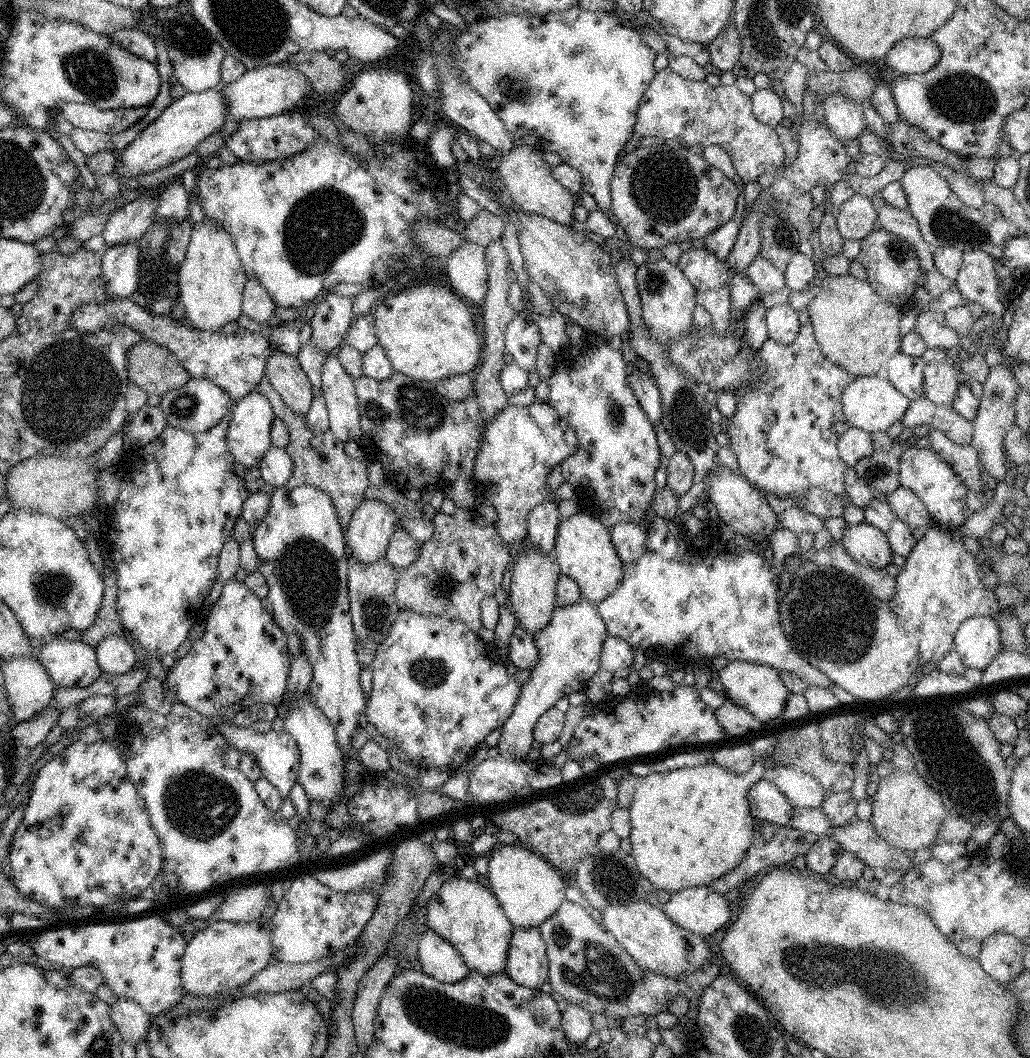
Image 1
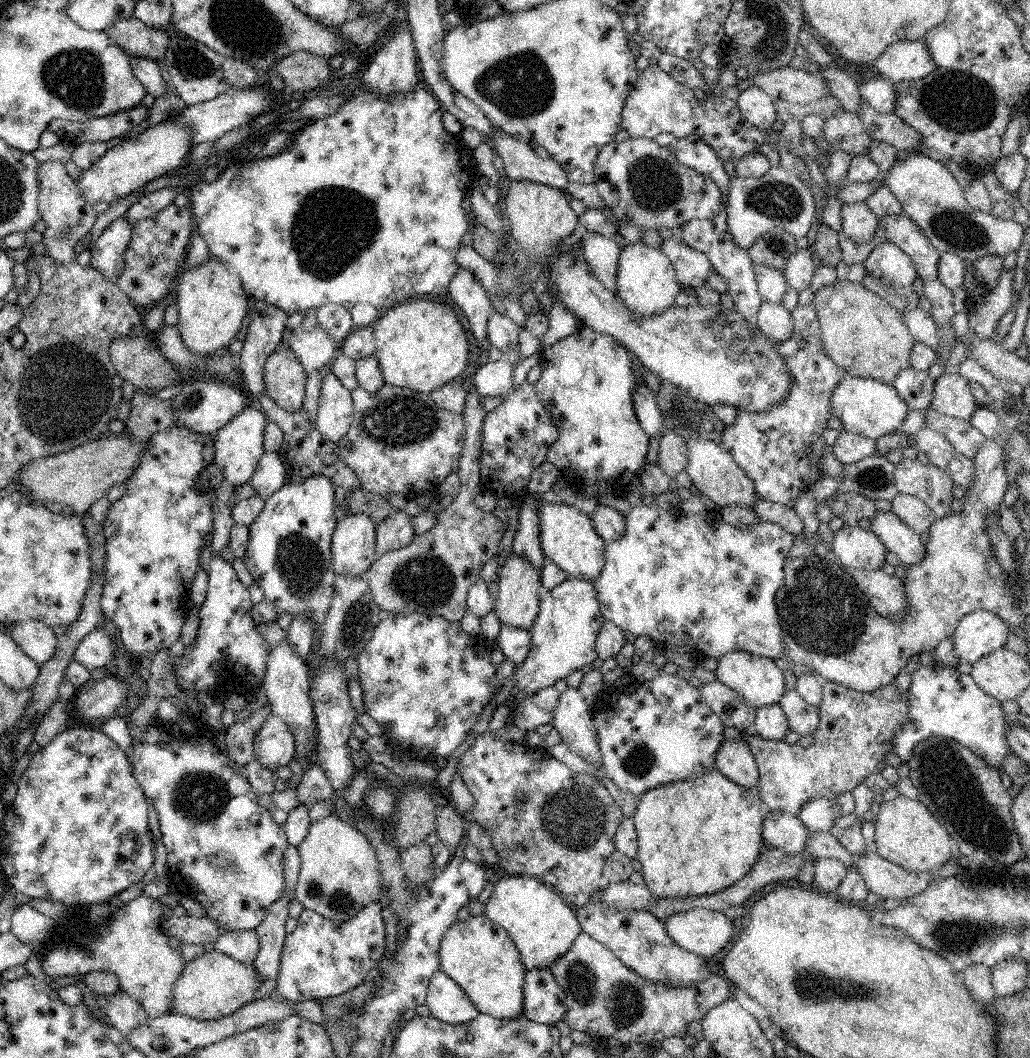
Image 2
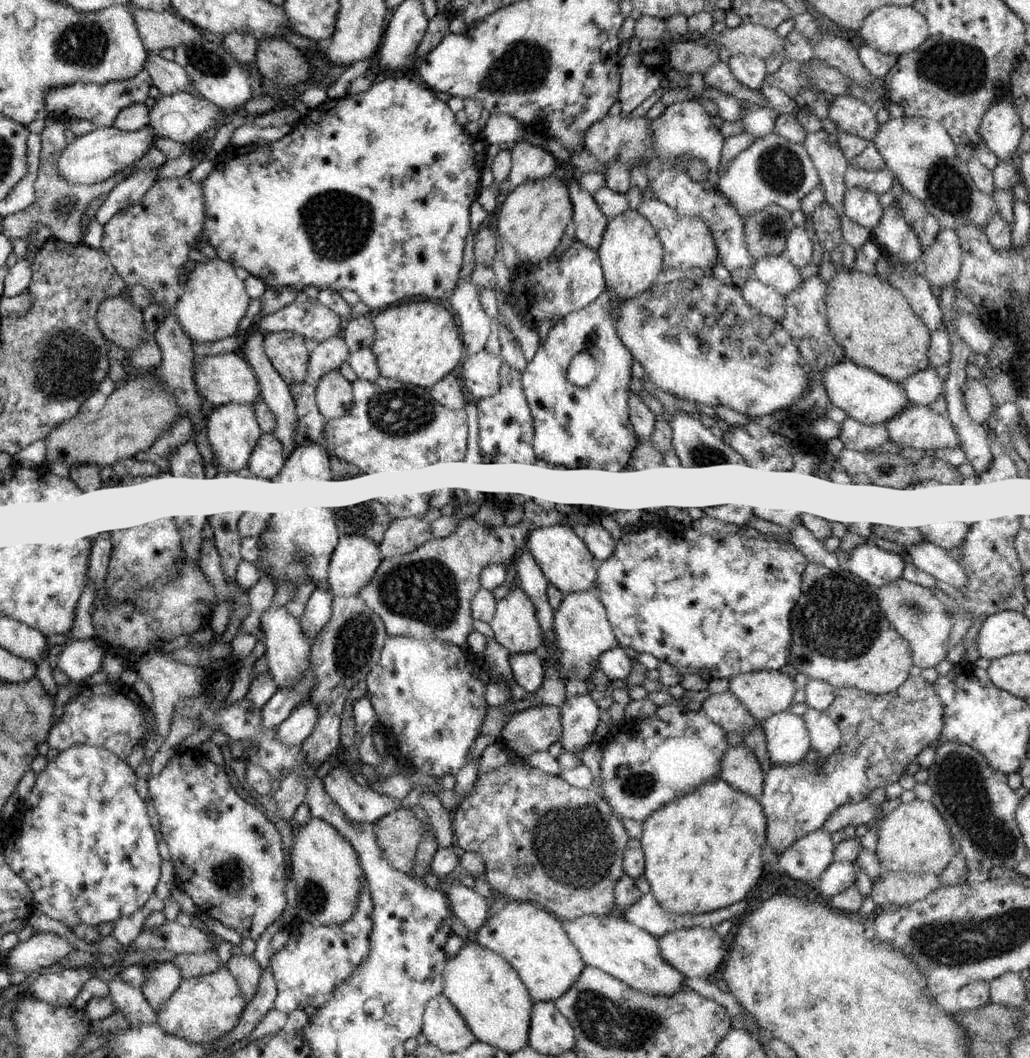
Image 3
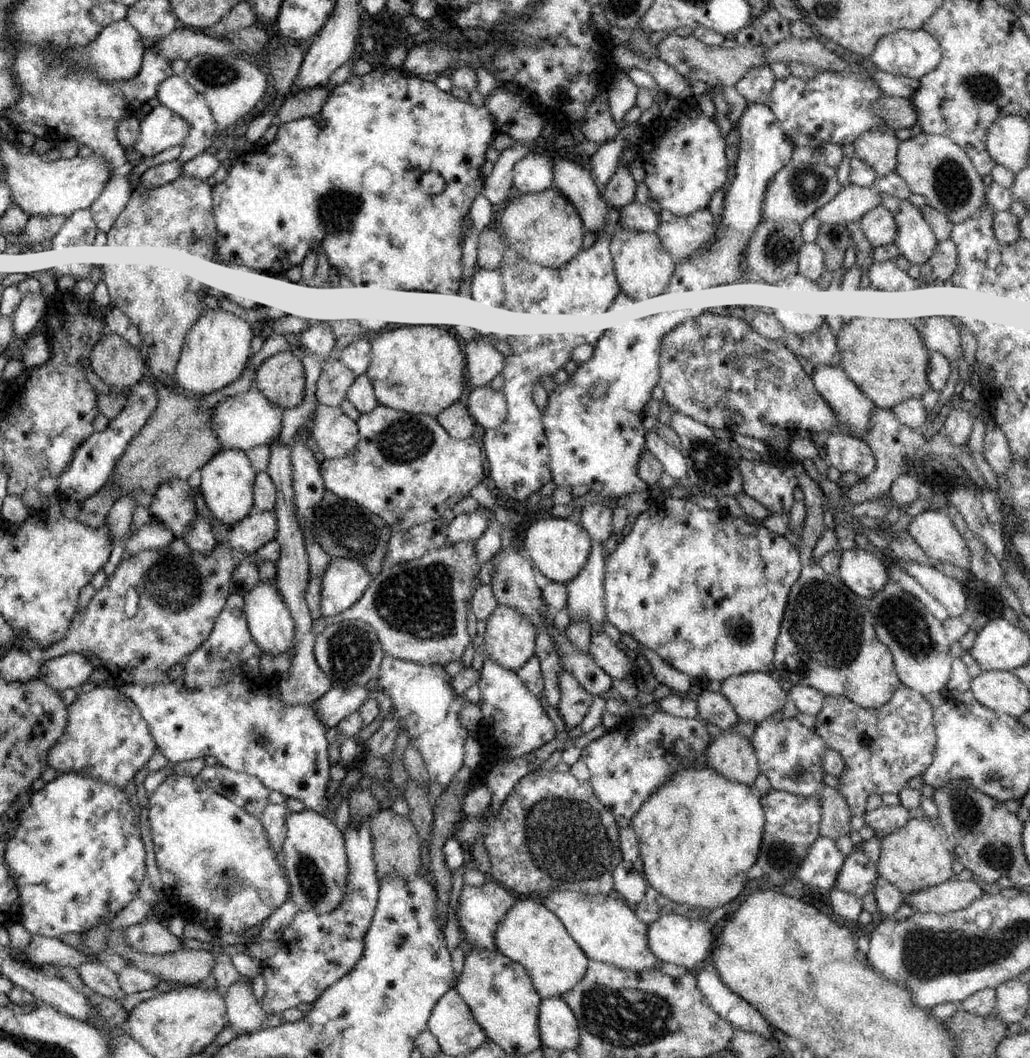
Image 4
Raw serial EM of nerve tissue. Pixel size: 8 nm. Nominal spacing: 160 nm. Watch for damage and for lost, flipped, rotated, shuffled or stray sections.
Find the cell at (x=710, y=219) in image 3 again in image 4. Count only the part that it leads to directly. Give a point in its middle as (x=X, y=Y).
(x=685, y=160)

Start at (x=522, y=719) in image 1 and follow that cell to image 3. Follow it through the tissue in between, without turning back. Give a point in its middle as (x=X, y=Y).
(x=583, y=630)

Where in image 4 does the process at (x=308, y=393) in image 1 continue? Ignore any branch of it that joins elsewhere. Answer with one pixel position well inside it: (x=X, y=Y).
(x=281, y=380)

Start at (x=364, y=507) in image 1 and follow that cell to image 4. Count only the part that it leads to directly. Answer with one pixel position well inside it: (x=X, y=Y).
(x=345, y=580)

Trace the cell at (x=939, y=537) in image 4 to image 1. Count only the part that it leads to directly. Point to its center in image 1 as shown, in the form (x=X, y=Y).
(x=906, y=505)

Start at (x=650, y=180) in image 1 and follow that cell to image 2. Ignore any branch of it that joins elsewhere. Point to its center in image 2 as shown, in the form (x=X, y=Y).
(x=641, y=182)

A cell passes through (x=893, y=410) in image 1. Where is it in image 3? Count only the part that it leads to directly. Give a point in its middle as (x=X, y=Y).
(x=869, y=398)

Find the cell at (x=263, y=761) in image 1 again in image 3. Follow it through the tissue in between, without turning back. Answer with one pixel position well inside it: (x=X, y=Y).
(x=292, y=732)

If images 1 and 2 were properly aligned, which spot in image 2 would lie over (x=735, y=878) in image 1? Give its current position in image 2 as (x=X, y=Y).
(x=740, y=898)

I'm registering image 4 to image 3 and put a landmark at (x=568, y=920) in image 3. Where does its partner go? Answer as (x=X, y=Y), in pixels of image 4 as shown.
(x=566, y=910)

